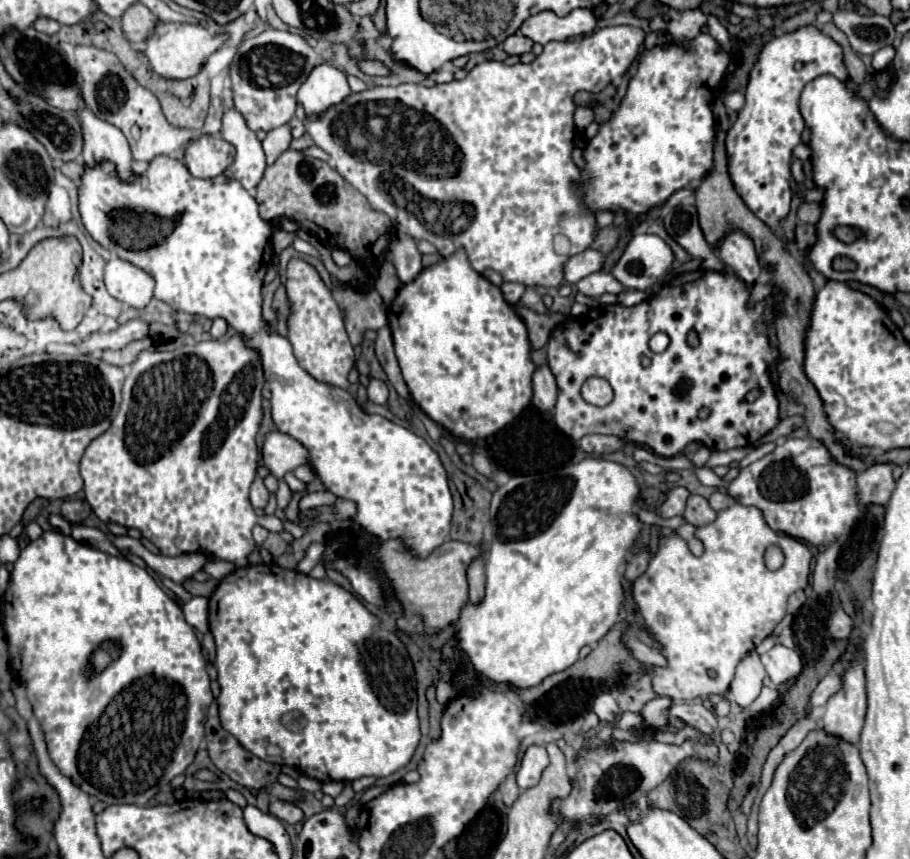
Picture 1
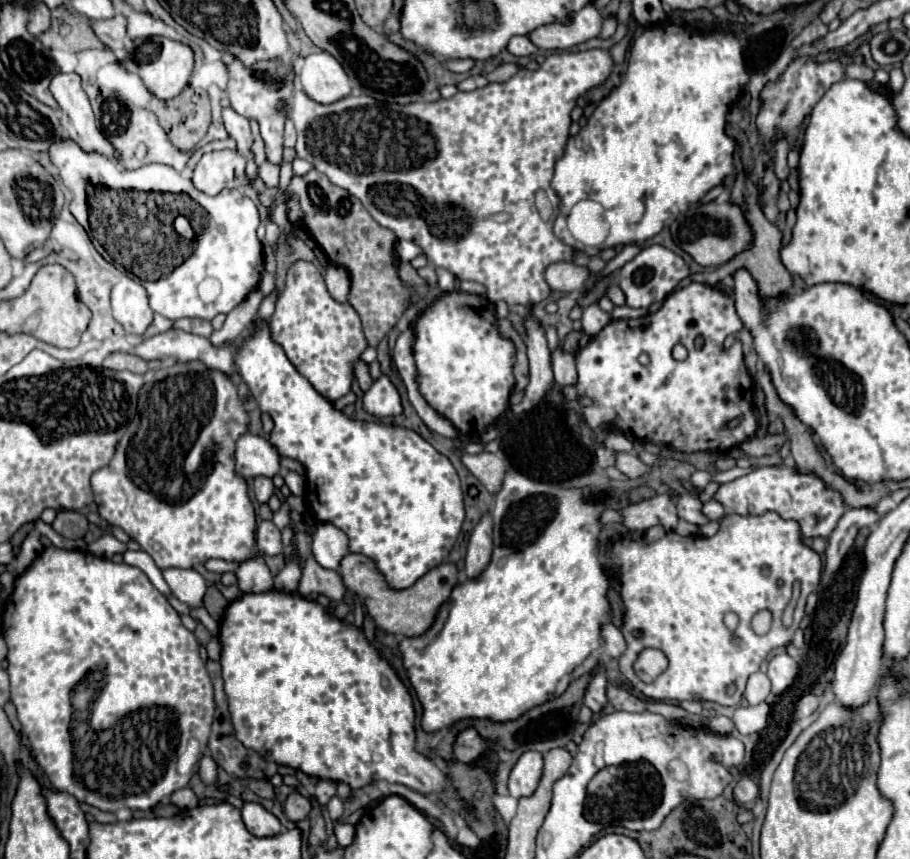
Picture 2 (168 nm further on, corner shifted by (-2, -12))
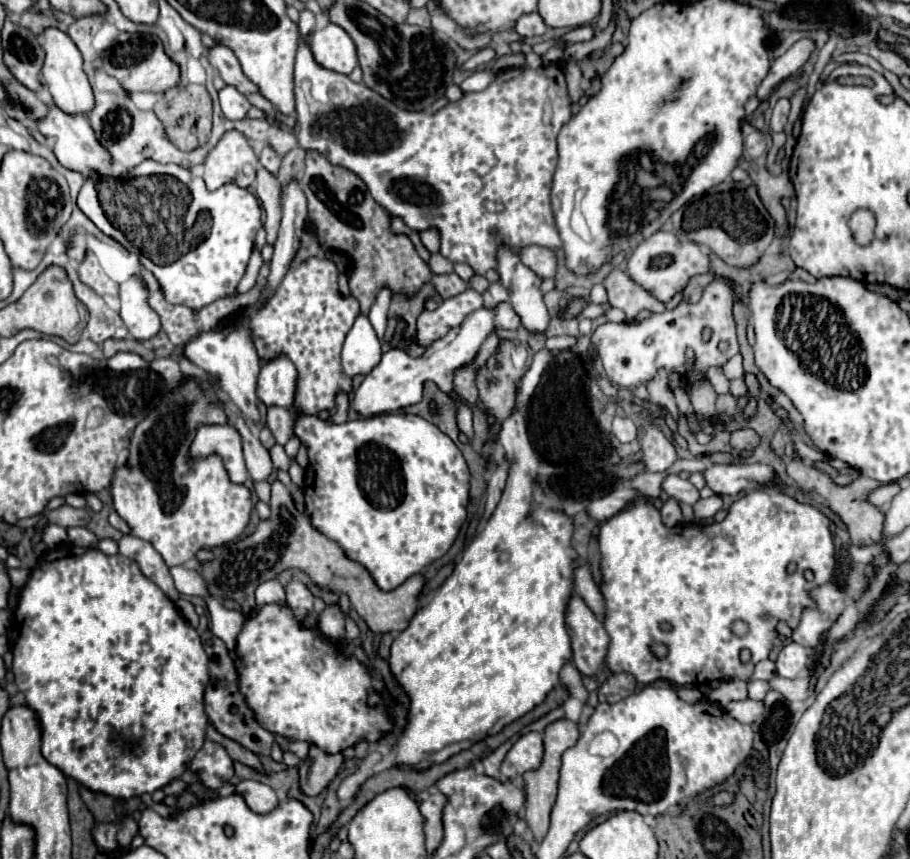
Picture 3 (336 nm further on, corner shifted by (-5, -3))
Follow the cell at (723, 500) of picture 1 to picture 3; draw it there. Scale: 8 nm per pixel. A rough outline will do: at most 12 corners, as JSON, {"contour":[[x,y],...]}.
{"contour":[[719,495],[699,499],[693,511],[699,519],[713,517],[721,507]]}

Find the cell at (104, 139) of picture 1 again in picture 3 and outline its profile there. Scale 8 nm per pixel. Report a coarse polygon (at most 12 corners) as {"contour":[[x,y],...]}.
{"contour":[[59,29],[43,33],[41,79],[67,115],[89,115],[83,57]]}

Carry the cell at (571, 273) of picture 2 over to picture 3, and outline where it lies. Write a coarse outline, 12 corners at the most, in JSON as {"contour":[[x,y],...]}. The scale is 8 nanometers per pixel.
{"contour":[[537,245],[521,251],[521,261],[541,279],[557,273],[557,255]]}

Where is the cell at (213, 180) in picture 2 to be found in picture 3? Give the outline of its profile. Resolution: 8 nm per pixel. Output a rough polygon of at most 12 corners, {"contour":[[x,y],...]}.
{"contour":[[229,131],[205,157],[209,191],[249,187],[259,159],[239,131]]}

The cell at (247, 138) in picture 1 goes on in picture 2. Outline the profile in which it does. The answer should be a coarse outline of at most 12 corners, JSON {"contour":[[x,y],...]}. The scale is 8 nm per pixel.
{"contour":[[224,108],[224,126],[236,140],[238,152],[248,160],[246,176],[258,172],[250,152],[252,132],[244,116]]}

